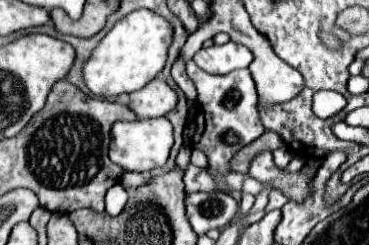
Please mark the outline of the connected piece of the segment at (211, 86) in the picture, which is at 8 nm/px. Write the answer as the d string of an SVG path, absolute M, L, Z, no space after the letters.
M189 60L185 67L186 73L195 82L195 88L199 92L197 102L199 102L199 112L201 112L201 114L197 114L197 130L195 130L195 136L191 138L193 148L199 148L207 154L209 168L215 170L211 174L217 180L217 184L221 184L219 190L231 192L227 188L227 184L221 180L221 174L229 172L229 160L233 158L233 154L239 148L257 140L265 132L259 112L257 112L255 82L253 82L249 70L245 70L245 74L241 74L241 78L227 78L227 76L209 76L201 68L197 68L193 60Z

